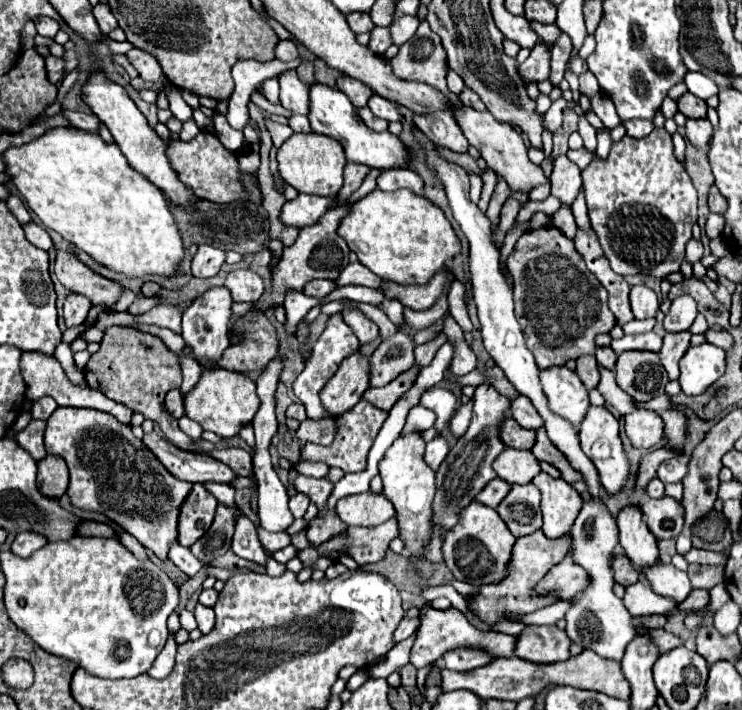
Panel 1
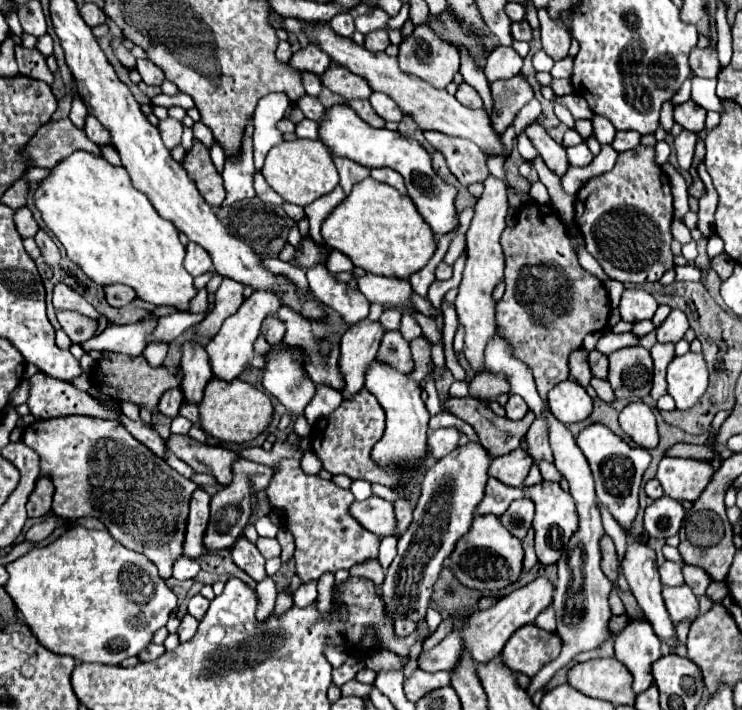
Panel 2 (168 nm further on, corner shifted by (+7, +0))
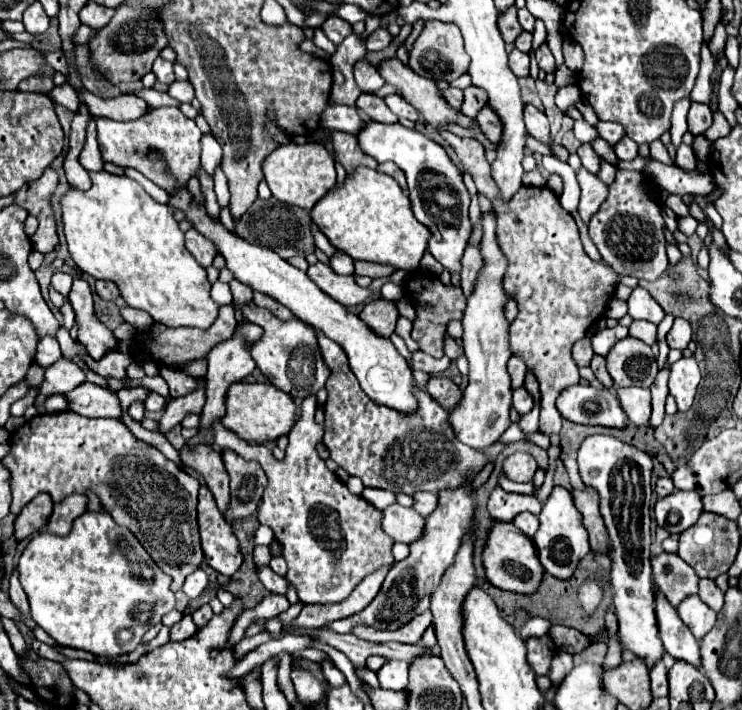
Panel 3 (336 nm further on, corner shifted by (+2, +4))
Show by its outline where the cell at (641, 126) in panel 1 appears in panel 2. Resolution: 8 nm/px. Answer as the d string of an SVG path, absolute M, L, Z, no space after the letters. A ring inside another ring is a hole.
M617 132L615 140L611 142L611 146L617 150L617 152L627 152L627 150L633 150L639 146L639 140L641 136L637 132Z

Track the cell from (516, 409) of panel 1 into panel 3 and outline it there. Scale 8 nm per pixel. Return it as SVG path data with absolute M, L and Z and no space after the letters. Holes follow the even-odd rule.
M522 386L518 390L514 390L514 400L512 400L512 406L518 414L528 414L532 410L532 396L528 394L528 390Z

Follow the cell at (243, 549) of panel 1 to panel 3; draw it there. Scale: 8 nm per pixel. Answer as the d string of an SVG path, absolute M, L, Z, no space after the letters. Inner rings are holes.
M260 566L260 568L256 568L256 572L258 572L260 582L262 582L270 592L274 592L274 594L286 594L286 586L288 586L286 578L282 578L282 576L278 576L276 572L272 572L270 566Z

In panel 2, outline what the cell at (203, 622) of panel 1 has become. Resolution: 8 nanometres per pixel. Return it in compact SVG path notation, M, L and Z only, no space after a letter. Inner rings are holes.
M187 614L187 616L181 620L181 626L179 626L179 630L177 630L179 642L191 640L191 636L195 636L195 632L197 632L197 626L199 626L199 622L197 622L193 616Z

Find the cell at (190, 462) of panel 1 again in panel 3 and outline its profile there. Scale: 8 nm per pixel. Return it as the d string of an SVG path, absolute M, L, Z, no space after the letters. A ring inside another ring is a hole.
M84 382L66 394L70 410L90 418L122 418L122 404L116 392L98 384Z

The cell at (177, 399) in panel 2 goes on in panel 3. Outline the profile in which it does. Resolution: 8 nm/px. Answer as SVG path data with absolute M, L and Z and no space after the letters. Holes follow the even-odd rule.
M160 364L160 376L168 382L170 386L170 396L172 398L180 398L186 396L188 392L192 392L196 388L196 378L186 376L180 370L172 370L172 368L164 368L164 364Z

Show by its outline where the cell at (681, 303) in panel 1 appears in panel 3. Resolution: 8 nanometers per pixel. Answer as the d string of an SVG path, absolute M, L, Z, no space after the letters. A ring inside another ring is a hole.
M676 318L676 320L674 320L674 326L672 326L670 332L666 334L668 346L670 346L670 348L684 350L684 348L688 346L690 338L692 338L692 324L688 324L688 320L684 320L684 318Z

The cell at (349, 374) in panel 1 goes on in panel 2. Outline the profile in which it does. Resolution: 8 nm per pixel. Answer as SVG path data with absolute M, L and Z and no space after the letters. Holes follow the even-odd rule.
M363 318L343 334L339 344L339 366L347 380L347 390L343 390L343 396L353 396L363 388L363 368L367 368L371 360L375 360L383 332L385 328L381 326L381 322Z

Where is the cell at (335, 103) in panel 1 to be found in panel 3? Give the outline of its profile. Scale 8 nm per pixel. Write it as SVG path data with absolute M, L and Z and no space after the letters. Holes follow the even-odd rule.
M366 122L356 138L362 152L372 156L376 162L394 162L406 174L412 212L416 220L420 220L432 232L428 242L430 254L442 262L448 272L460 272L462 252L472 232L472 224L468 220L470 196L462 182L462 172L452 164L446 150L424 134L412 128L404 128L402 124Z

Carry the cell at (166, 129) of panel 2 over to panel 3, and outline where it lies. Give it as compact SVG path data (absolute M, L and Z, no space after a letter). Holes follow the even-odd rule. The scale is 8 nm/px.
M154 108L148 110L142 118L132 122L114 122L110 118L96 118L98 126L98 144L102 150L104 162L114 162L118 166L132 166L140 170L154 184L162 186L166 192L172 192L174 186L182 186L196 176L200 166L200 128L194 120L186 118L178 108ZM150 150L158 150L162 160L158 164L150 162L146 154ZM168 166L168 172L164 170Z

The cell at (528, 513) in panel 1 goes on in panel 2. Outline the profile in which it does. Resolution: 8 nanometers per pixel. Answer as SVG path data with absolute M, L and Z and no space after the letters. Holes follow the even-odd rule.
M523 498L523 500L515 500L515 504L511 504L511 508L507 508L507 512L499 518L503 522L503 526L513 534L517 536L519 540L525 538L527 530L531 528L531 522L533 522L533 502Z

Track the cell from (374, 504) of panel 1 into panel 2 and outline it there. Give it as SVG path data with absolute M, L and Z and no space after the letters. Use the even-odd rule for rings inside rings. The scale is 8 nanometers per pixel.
M371 496L363 502L355 502L351 506L351 514L355 516L355 520L367 528L369 532L385 538L385 536L395 536L397 528L395 528L395 512L393 512L393 504Z

